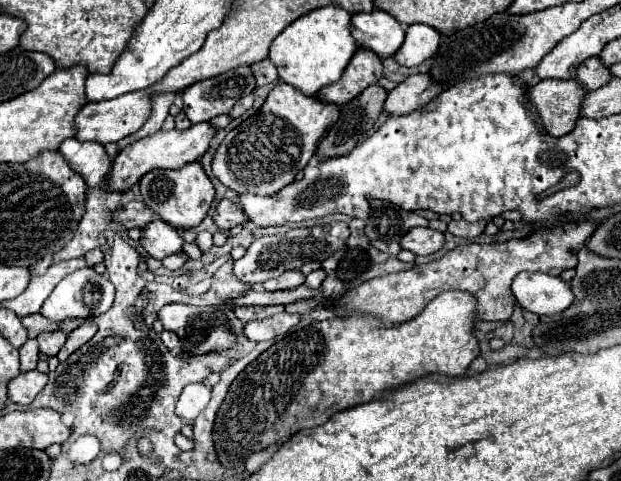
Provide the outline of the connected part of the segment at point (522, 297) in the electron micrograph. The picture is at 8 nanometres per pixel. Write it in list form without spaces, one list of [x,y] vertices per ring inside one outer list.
[[[523,271],[513,279],[517,303],[537,315],[563,313],[573,303],[573,291],[561,277]]]

